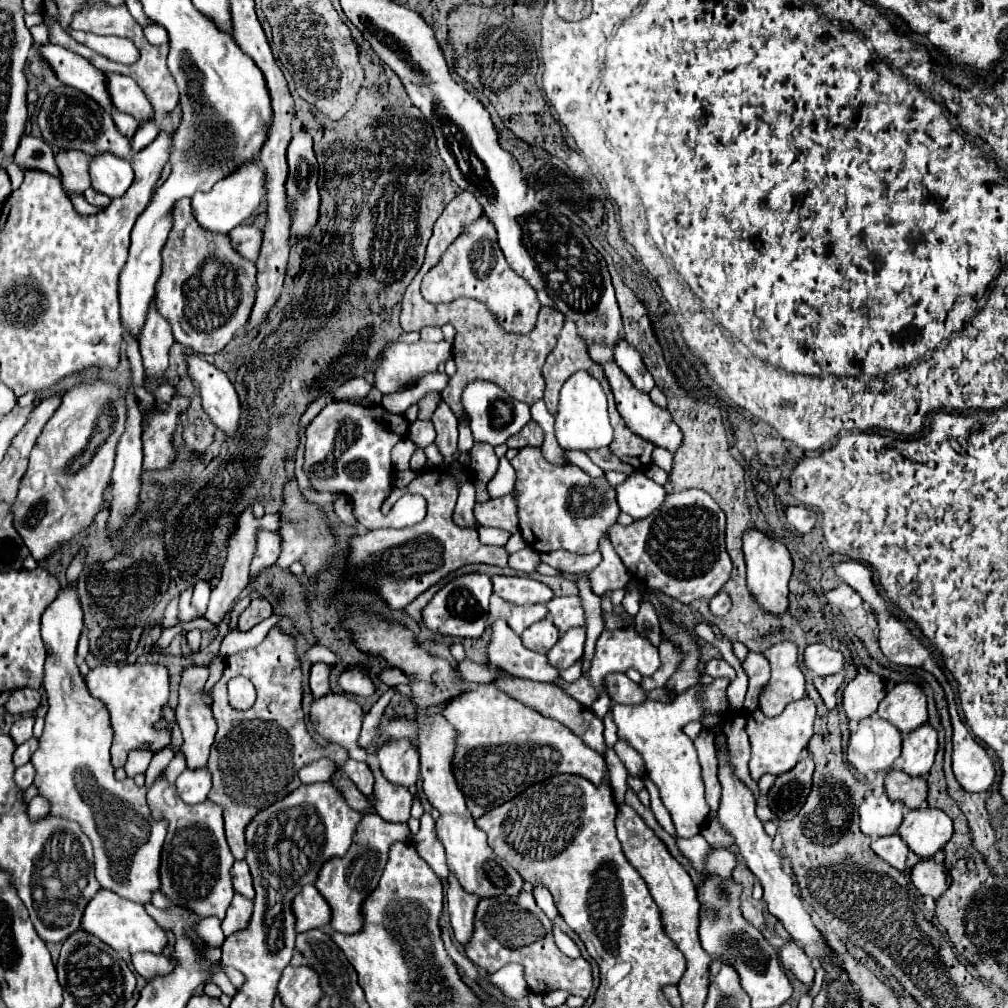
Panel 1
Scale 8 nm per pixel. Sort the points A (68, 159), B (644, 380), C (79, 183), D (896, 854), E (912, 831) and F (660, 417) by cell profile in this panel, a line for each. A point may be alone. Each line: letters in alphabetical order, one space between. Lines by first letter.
A C
B
D
E
F

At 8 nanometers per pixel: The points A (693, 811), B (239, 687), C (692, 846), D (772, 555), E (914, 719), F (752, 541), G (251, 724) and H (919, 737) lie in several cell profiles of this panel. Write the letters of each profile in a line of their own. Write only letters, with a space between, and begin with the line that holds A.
A
B
C
D F
E
G
H

